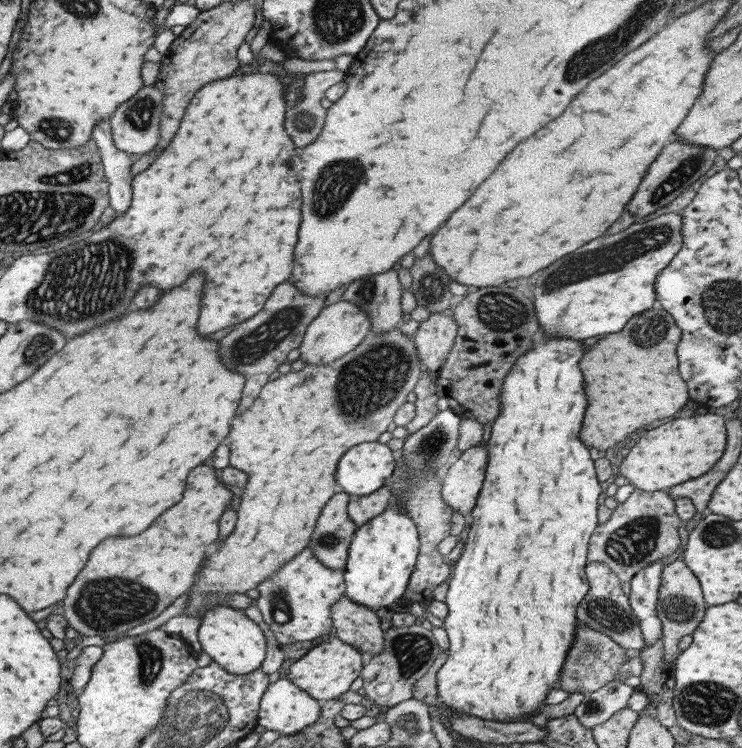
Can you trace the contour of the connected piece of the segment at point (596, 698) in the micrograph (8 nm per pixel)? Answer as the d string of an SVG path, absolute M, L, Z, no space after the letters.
M618 680L607 682L602 688L585 695L573 714L583 727L592 730L614 713L628 707L634 688Z

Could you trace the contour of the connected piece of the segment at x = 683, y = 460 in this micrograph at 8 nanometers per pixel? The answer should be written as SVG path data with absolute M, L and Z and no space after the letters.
M708 413L690 418L670 420L654 430L648 430L625 458L616 463L617 473L625 476L636 489L656 492L670 489L686 480L706 474L726 450L724 418Z

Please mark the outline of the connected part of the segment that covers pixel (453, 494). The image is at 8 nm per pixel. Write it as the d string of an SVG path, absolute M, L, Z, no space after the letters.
M477 444L464 450L458 460L451 462L442 474L441 497L453 512L470 516L476 506L485 479L486 447Z

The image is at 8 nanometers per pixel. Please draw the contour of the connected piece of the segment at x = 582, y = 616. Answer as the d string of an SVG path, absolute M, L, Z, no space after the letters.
M588 562L585 566L585 573L590 585L590 592L578 604L576 616L578 620L587 624L590 628L603 632L623 646L626 650L640 650L645 642L639 625L639 618L632 610L629 596L622 590L622 582L603 562Z

